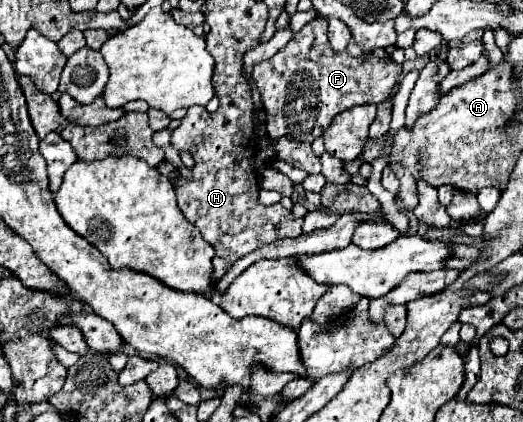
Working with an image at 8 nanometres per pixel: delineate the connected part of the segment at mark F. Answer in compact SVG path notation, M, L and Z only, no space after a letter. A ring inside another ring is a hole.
M327 18L311 21L298 33L271 59L257 63L251 73L261 93L261 101L267 113L267 133L271 139L287 137L291 141L313 143L317 137L321 137L329 129L329 123L333 123L335 115L339 115L347 107L383 103L389 97L391 87L401 81L403 67L397 63L391 63L389 59L337 55L330 47Z

